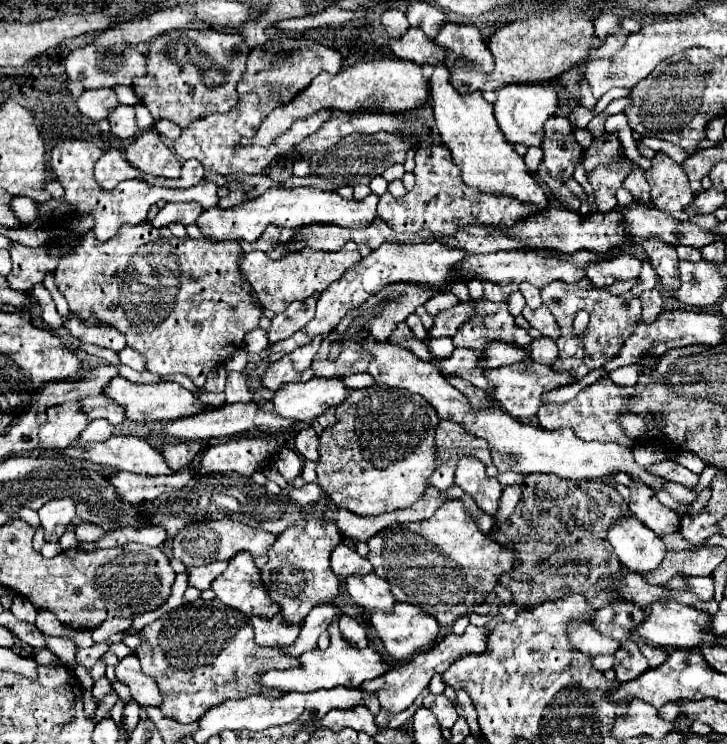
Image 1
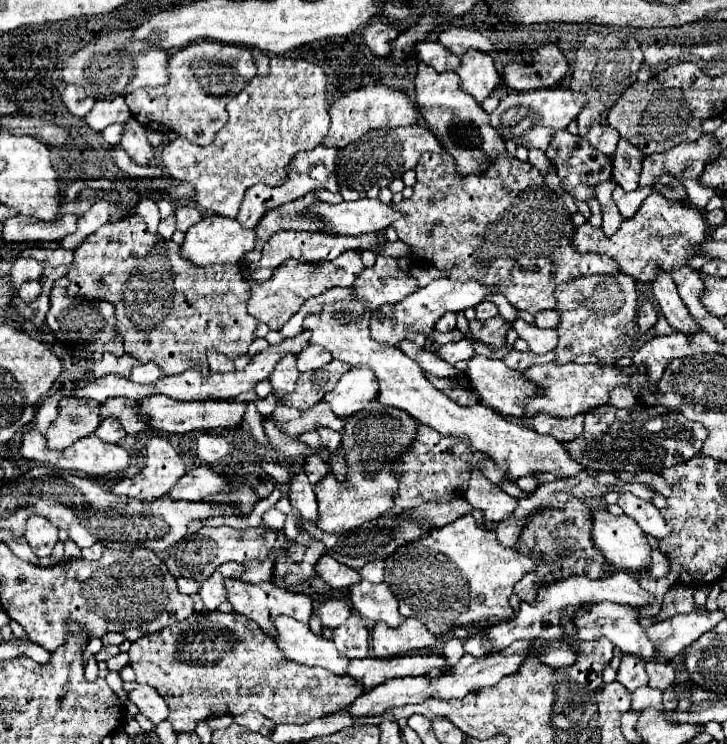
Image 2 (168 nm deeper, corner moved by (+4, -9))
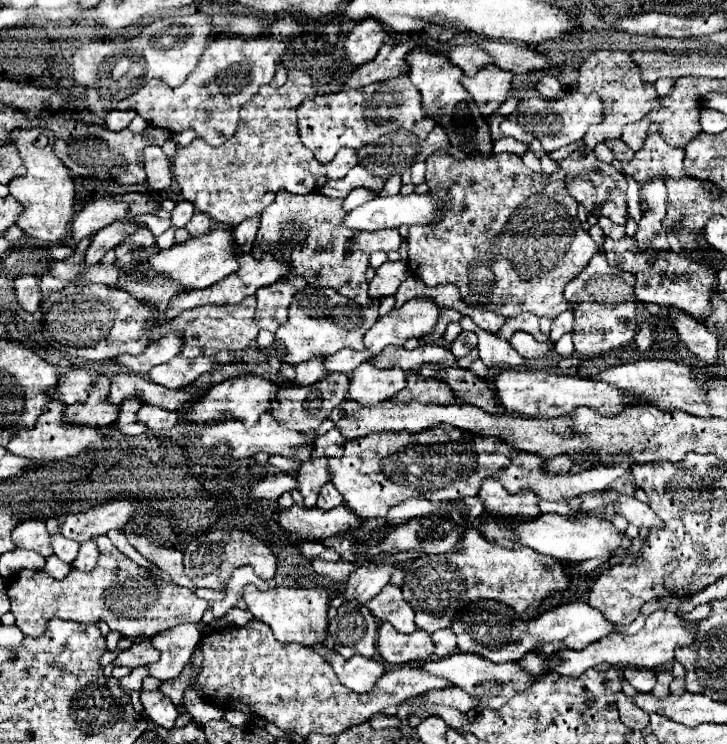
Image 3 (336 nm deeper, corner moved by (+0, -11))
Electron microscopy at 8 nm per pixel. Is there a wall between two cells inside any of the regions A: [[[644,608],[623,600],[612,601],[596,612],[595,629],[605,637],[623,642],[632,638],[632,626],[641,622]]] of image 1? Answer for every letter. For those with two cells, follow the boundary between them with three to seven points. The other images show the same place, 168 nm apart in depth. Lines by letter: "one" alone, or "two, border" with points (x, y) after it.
A: one

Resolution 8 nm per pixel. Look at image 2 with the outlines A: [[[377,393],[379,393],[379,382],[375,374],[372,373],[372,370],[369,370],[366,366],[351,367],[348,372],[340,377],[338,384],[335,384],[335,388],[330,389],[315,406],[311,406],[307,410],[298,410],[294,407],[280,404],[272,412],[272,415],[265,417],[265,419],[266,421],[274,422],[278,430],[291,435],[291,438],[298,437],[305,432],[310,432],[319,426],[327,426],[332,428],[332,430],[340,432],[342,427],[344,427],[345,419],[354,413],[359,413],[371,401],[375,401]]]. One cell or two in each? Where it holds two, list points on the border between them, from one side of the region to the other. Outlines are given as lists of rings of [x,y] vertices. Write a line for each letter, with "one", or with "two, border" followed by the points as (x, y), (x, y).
A: two, border (321, 401), (336, 415), (344, 419)

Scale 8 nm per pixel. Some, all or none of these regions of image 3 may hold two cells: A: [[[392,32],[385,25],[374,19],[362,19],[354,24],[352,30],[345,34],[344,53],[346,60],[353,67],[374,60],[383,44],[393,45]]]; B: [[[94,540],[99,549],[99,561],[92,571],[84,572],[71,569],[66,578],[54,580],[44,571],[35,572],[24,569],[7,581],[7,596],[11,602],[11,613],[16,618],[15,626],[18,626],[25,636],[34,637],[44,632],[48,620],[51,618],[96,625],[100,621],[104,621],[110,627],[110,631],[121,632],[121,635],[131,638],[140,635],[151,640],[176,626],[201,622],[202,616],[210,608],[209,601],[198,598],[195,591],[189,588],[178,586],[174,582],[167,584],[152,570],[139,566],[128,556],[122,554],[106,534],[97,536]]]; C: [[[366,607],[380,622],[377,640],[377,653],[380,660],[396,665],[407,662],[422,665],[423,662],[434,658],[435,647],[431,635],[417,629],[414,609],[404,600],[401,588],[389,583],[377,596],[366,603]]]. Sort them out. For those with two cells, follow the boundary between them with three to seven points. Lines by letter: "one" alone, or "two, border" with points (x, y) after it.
A: one
B: one
C: two, border (380, 623), (387, 621), (401, 633), (410, 633), (416, 628)

